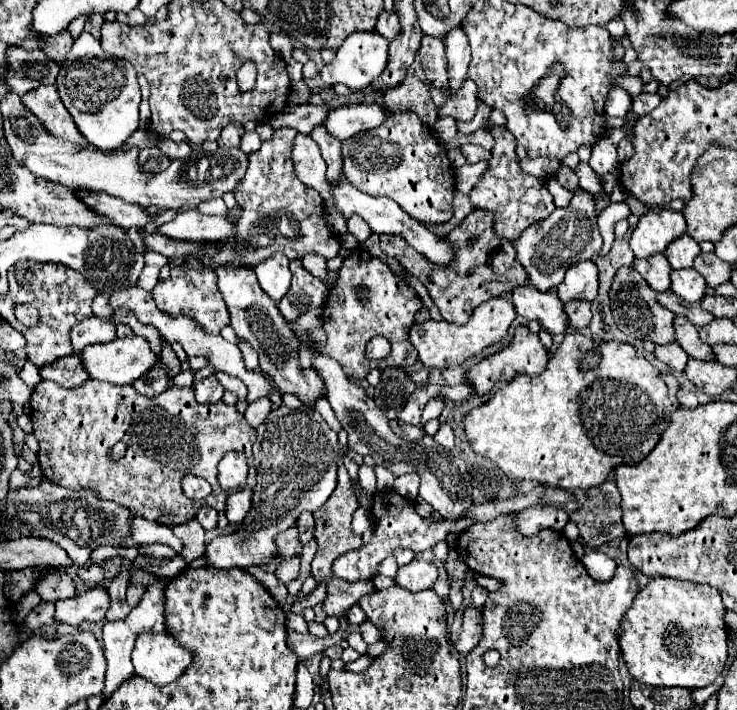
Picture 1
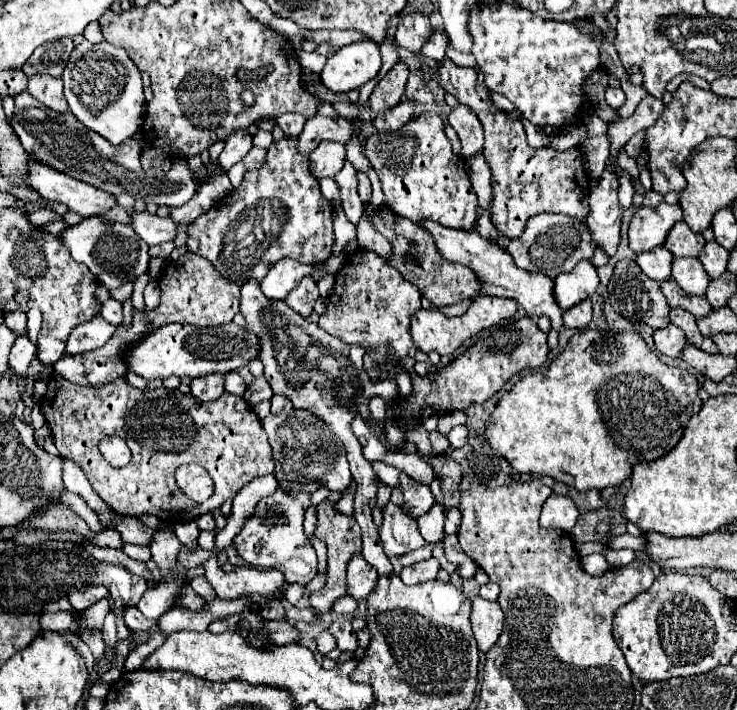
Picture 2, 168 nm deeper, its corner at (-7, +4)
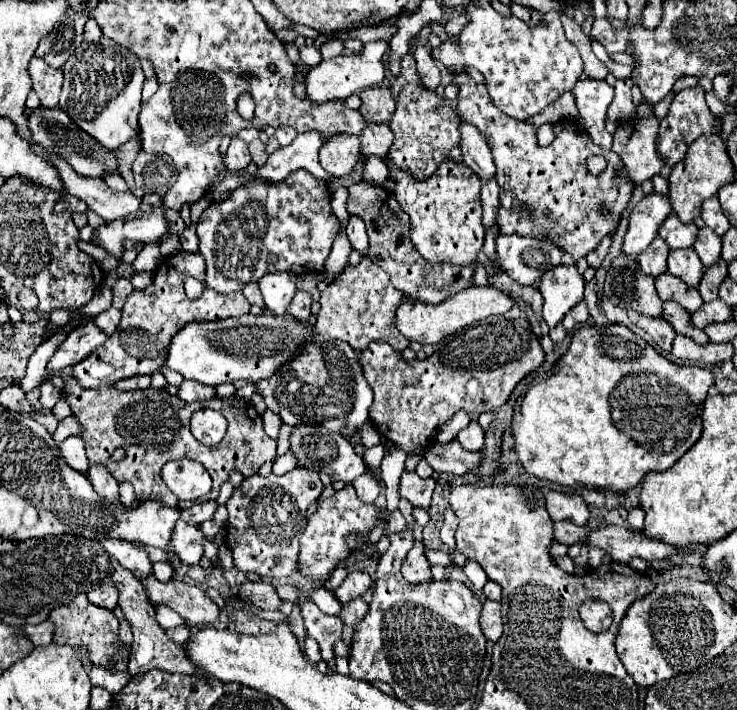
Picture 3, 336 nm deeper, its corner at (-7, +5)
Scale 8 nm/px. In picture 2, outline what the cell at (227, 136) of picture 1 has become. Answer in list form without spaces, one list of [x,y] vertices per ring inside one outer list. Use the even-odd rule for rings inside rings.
[[[235,131],[229,135],[229,139],[225,141],[225,149],[219,155],[219,165],[223,167],[223,171],[231,169],[237,161],[241,161],[249,149],[253,147],[251,143],[251,135],[247,131]]]

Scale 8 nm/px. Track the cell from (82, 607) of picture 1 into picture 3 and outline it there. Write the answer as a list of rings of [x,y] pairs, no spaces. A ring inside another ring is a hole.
[[[45,620],[41,624],[35,626],[23,626],[23,630],[27,632],[27,636],[33,640],[35,646],[47,646],[49,642],[53,642],[53,634],[55,634],[55,624]]]

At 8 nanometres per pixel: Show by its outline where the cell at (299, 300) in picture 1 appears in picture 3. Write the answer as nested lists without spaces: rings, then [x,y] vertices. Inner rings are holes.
[[[297,290],[293,300],[291,300],[291,304],[289,304],[289,308],[287,308],[287,312],[293,318],[305,322],[309,318],[309,314],[311,314],[311,294],[307,294],[303,290]]]

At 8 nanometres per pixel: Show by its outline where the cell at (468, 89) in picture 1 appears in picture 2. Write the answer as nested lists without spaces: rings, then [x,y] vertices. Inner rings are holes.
[[[459,105],[451,111],[449,123],[461,139],[461,157],[465,161],[483,151],[483,127],[473,111],[469,111],[465,105]]]

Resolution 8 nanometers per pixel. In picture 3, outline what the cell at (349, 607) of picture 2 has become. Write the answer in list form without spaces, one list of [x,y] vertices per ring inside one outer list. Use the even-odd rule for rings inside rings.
[[[323,586],[321,588],[315,588],[313,592],[311,592],[311,600],[325,612],[325,614],[339,614],[341,612],[341,602],[339,600],[335,600],[335,594],[333,592],[329,592],[329,590],[325,590]]]

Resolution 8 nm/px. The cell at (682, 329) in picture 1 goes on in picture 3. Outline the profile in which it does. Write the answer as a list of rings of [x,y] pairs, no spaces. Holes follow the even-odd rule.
[[[665,302],[663,304],[663,318],[675,328],[677,334],[683,334],[683,336],[695,340],[697,344],[707,344],[709,342],[707,334],[693,326],[691,314],[683,306],[679,306],[675,302]]]

